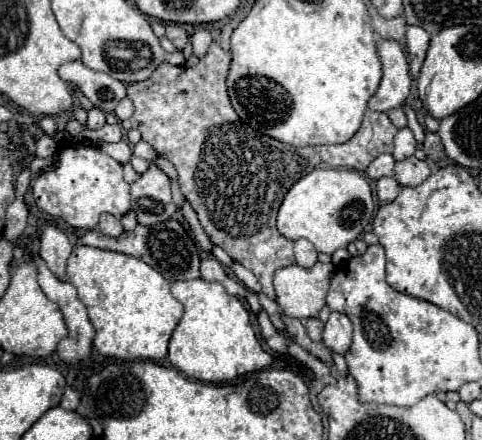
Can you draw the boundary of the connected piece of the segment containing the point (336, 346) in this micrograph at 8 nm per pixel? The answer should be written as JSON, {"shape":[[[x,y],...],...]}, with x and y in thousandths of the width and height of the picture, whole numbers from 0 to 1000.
{"shape":[[[687,711],[683,730],[674,734],[674,752],[670,752],[670,780],[691,798],[691,802],[707,802],[716,807],[728,789],[728,730],[720,716],[712,711]]]}

